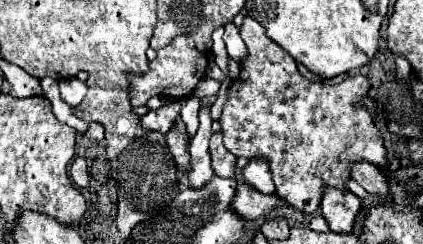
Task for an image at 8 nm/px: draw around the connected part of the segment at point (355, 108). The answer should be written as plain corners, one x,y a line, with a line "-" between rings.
245,16
239,32
247,44
249,54
241,64
239,76
229,86
229,94
219,118
223,144
231,154
235,154
237,158
245,156
249,160
265,158
271,166
277,194
305,214
313,214
319,210
325,186
345,190
345,180
349,180
349,168
353,166
353,162
365,160
379,168
385,166
383,138
375,128
367,108
359,106
369,92
369,82
363,76
349,76
341,84
333,86
313,84
299,74
297,62
289,54
285,54
281,46
277,46
273,40
265,36
265,30
257,20

